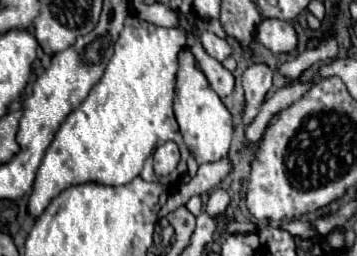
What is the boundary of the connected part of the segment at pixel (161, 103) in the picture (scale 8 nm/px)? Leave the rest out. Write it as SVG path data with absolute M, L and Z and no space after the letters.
M137 16L125 20L125 28L115 42L115 54L109 60L101 82L89 92L87 100L67 116L45 152L29 198L29 212L33 218L37 218L47 204L71 184L127 184L139 174L146 181L158 181L152 156L155 148L165 142L175 142L179 147L181 162L177 174L185 174L189 150L173 114L179 52L185 46L187 30L183 26L161 28Z

